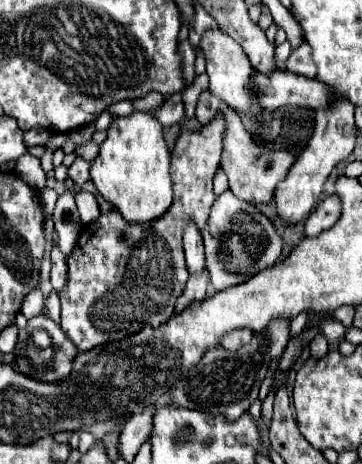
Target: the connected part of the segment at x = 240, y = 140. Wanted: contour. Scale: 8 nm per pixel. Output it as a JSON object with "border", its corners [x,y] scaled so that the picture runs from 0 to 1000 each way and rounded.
{"border":[[[564,192],[552,200],[547,226],[541,226],[541,252],[552,256],[552,265],[575,265],[597,244],[613,244],[624,252],[624,291],[619,291],[619,325],[613,325],[608,360],[619,364],[619,373],[624,373],[624,381],[635,390],[641,416],[652,425],[674,429],[674,433],[702,433],[702,438],[735,438],[735,433],[746,433],[751,420],[757,420],[757,407],[762,407],[768,390],[785,386],[785,377],[796,373],[801,356],[812,351],[818,325],[807,325],[807,321],[779,321],[779,325],[718,321],[702,308],[696,287],[674,274],[663,248],[652,239],[641,239],[630,226],[619,226],[575,192]]]}

